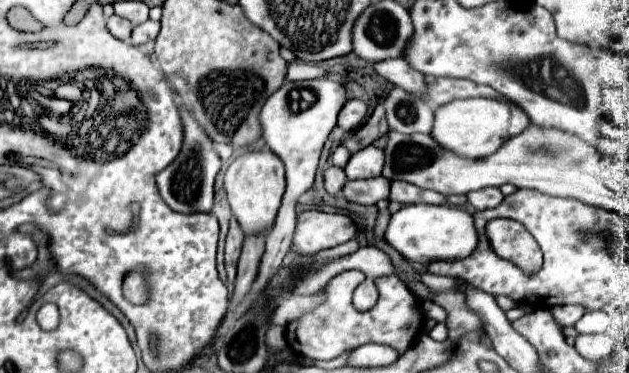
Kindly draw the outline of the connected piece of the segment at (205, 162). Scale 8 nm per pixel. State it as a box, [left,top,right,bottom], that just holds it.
[157,108,221,214]

